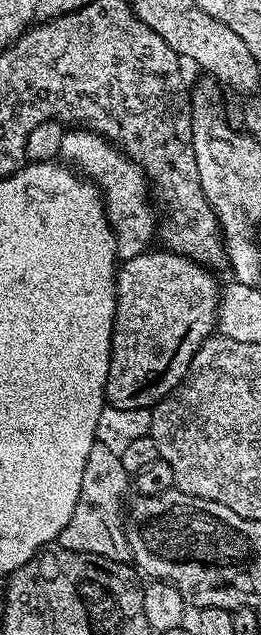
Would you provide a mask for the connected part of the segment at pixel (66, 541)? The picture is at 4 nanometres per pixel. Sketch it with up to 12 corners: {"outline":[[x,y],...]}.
{"outline":[[94,443],[56,547],[126,563],[131,473]]}

